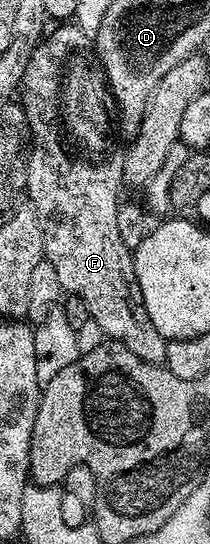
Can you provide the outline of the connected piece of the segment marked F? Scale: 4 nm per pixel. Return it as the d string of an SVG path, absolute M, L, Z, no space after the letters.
M64 22L53 27L41 39L34 54L30 54L30 62L26 62L26 74L18 89L18 103L26 114L30 133L30 151L26 156L24 174L26 196L32 199L29 200L30 207L36 212L40 223L44 239L44 259L50 262L50 266L54 266L58 282L62 282L65 293L78 296L82 298L82 302L86 302L90 319L98 322L109 341L126 346L126 350L130 350L130 354L138 354L142 362L163 365L168 341L162 334L158 334L158 330L154 330L154 322L150 322L150 314L146 314L142 290L136 281L133 249L128 248L126 242L122 242L122 234L118 234L118 210L122 203L120 188L124 184L123 163L116 159L108 160L105 164L75 164L60 141L62 81L66 76L64 63L71 58L72 52L86 47L87 44L89 47L90 38L76 23Z

